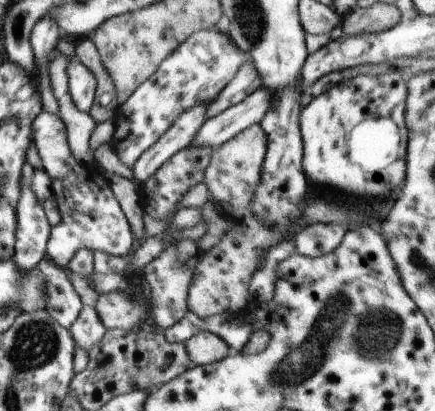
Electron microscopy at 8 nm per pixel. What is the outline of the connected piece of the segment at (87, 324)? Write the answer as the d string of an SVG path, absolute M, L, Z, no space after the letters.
M83 305L78 319L69 327L72 339L76 343L76 349L90 349L98 343L106 333L104 323L100 321L95 306Z

